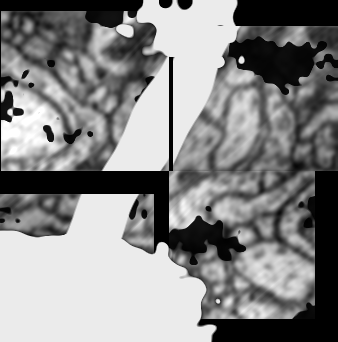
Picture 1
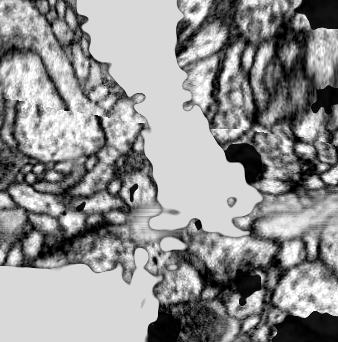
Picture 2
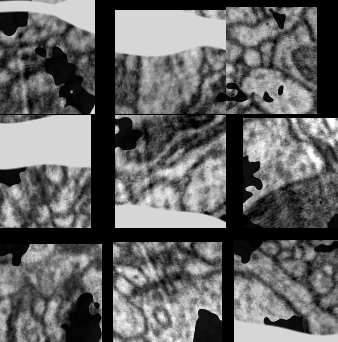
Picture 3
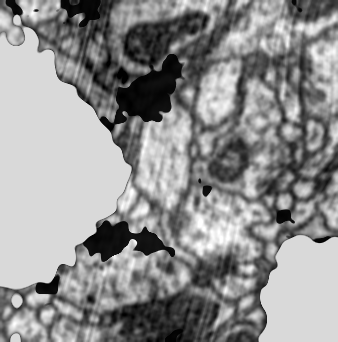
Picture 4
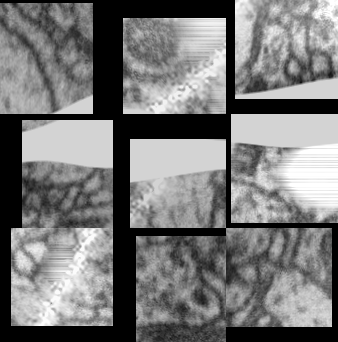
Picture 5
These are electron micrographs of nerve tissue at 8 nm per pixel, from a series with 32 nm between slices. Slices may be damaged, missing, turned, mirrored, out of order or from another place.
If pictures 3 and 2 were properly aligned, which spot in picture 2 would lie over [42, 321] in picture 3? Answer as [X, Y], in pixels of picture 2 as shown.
[248, 82]

